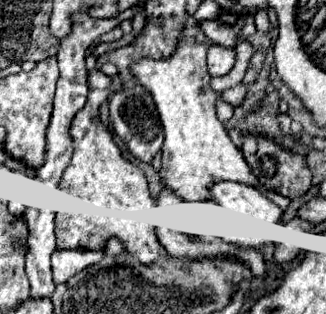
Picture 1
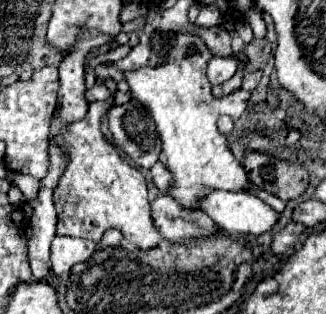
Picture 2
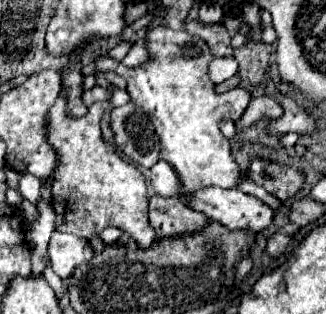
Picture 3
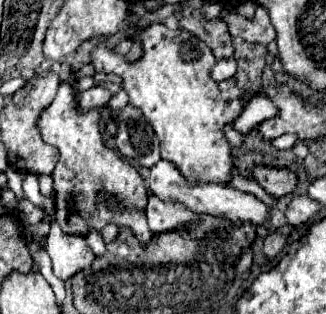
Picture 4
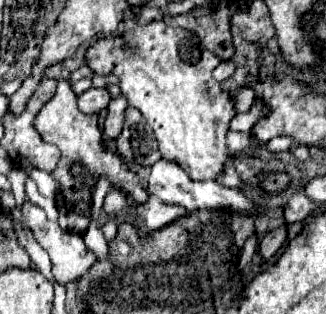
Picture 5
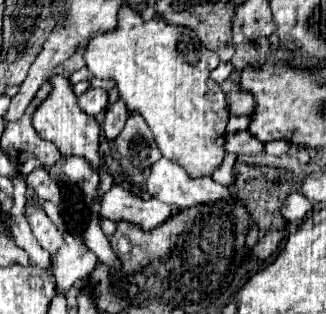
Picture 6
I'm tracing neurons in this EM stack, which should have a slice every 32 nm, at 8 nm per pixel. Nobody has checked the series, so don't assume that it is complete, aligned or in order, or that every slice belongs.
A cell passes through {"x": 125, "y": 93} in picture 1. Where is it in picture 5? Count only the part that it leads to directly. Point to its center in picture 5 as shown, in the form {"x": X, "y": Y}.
{"x": 137, "y": 143}

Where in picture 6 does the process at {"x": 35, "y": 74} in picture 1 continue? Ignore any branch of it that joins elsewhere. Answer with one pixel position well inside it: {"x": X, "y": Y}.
{"x": 20, "y": 142}

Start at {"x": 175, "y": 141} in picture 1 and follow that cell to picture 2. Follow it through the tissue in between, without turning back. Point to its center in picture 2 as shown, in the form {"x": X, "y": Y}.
{"x": 197, "y": 155}

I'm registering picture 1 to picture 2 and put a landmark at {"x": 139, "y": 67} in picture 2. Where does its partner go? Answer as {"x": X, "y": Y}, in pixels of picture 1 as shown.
{"x": 140, "y": 55}

